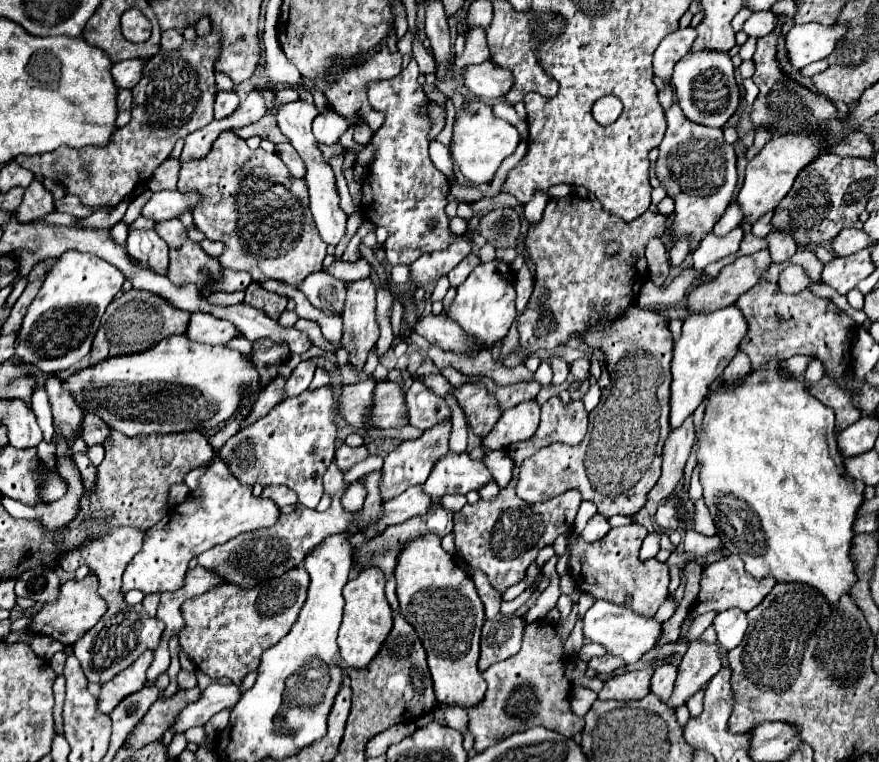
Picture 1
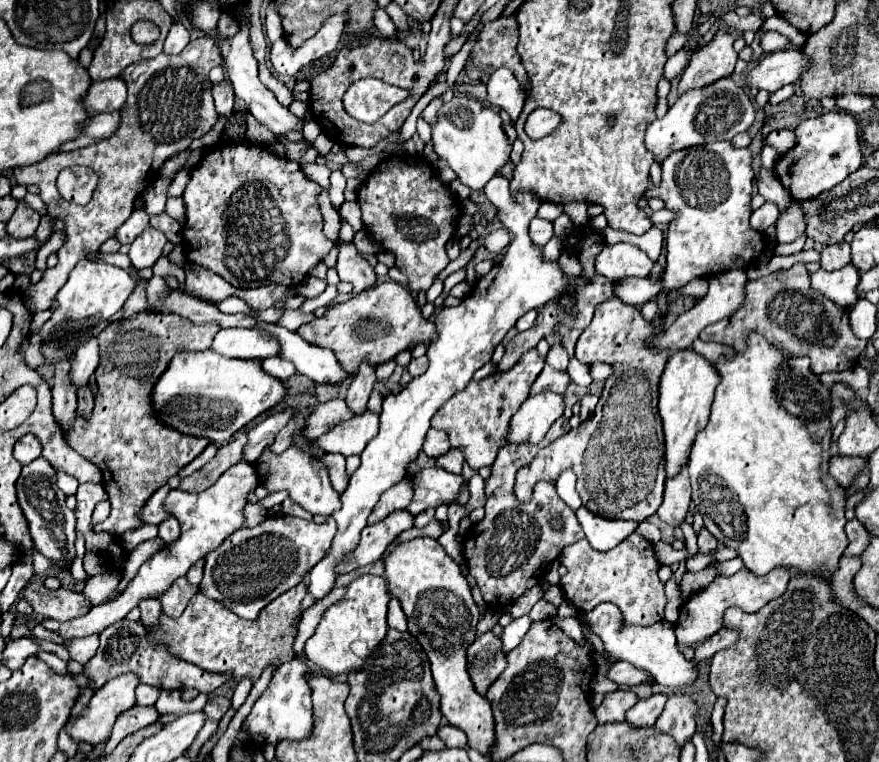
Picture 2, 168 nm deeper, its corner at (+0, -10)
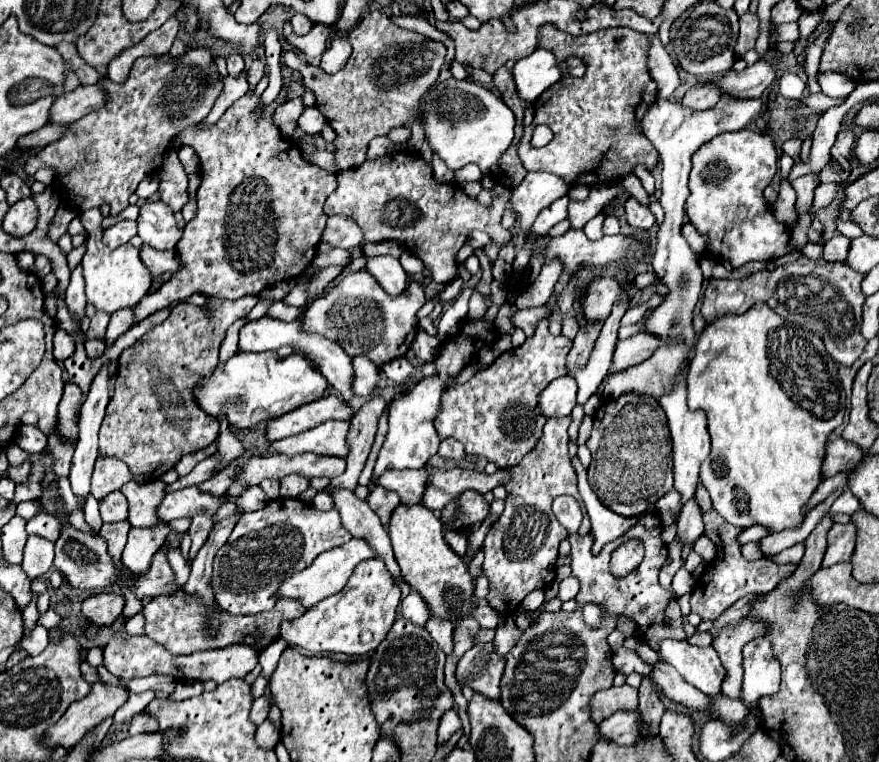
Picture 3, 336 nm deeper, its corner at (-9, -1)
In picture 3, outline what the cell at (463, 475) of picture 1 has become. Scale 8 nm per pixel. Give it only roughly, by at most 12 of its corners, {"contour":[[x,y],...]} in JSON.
{"contour":[[425,469],[385,471],[375,483],[405,505],[421,503]]}

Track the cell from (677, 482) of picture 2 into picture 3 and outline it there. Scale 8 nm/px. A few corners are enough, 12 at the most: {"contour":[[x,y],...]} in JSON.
{"contour":[[689,499],[677,521],[681,545],[703,535],[703,517],[695,499]]}

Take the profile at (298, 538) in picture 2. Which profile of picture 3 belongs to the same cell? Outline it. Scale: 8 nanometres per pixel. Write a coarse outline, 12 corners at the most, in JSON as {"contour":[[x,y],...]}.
{"contour":[[275,499],[241,515],[213,563],[229,615],[271,611],[275,587],[339,547],[335,509]]}

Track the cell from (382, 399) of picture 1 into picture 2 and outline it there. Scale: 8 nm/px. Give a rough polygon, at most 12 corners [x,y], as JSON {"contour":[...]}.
{"contour":[[362,412],[316,440],[324,452],[362,454],[380,414]]}

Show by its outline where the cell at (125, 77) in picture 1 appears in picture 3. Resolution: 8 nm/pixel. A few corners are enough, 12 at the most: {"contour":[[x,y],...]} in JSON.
{"contour":[[97,85],[59,95],[51,125],[67,125],[103,103]]}

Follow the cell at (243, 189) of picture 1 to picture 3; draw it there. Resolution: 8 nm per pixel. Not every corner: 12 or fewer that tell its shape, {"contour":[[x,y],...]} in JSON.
{"contour":[[249,91],[171,147],[201,159],[181,269],[133,325],[193,293],[235,301],[311,265],[335,175]]}

